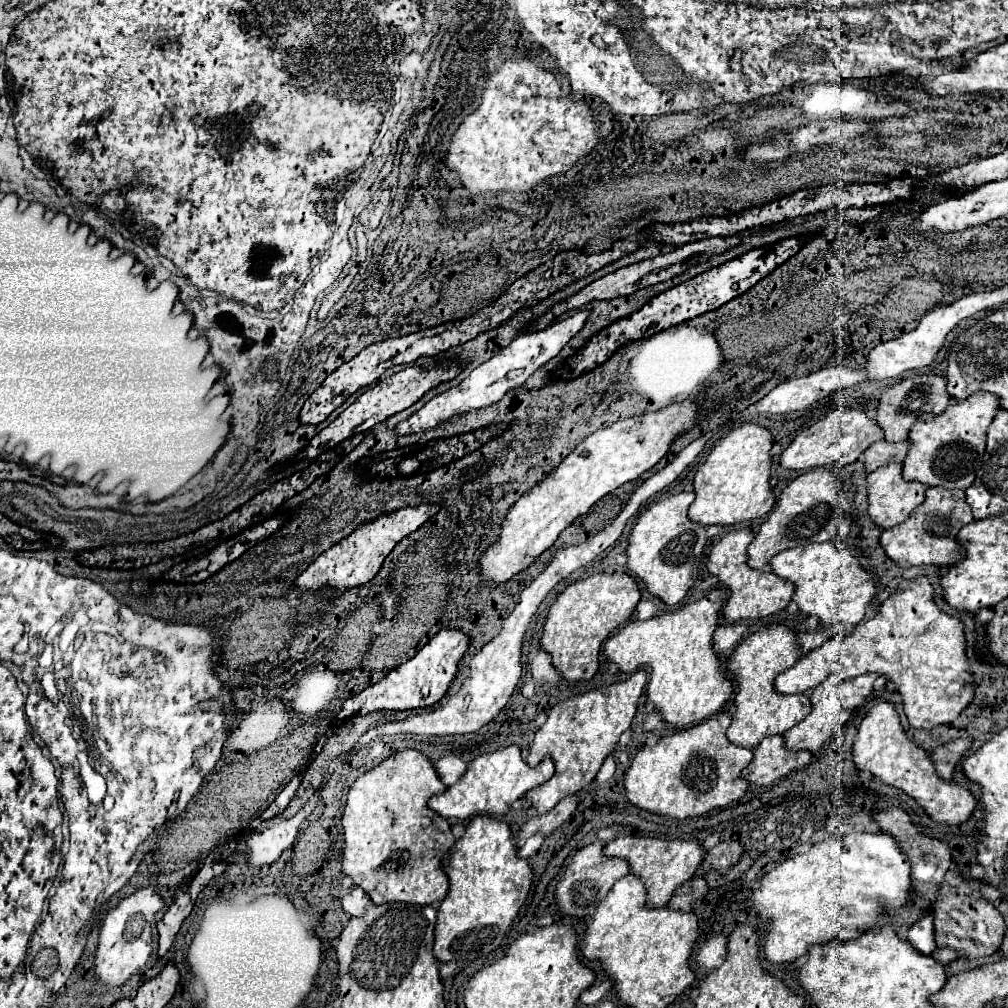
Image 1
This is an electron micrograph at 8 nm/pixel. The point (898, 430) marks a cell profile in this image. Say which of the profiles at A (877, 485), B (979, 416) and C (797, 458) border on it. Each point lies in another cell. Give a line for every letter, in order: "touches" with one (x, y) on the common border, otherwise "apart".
A: apart
B: touches (928, 412)
C: touches (879, 425)

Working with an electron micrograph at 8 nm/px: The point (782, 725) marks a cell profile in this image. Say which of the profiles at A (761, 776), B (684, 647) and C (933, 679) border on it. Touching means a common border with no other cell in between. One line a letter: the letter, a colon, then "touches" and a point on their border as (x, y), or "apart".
A: touches (766, 738)
B: touches (730, 675)
C: touches (781, 673)

